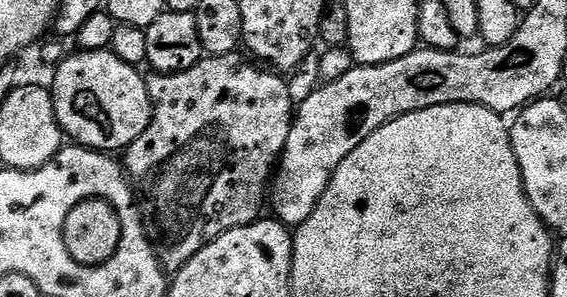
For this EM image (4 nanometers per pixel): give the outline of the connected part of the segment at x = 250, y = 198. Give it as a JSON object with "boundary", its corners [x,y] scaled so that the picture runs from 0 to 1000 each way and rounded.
{"boundary":[[[397,172],[392,178],[397,178],[392,192],[356,189],[354,205],[344,212],[344,226],[337,226],[330,239],[316,239],[314,246],[265,242],[256,259],[259,306],[266,320],[266,347],[270,350],[270,397],[259,441],[252,441],[252,455],[245,455],[245,468],[238,468],[238,481],[231,481],[217,515],[217,529],[220,529],[220,535],[217,532],[219,582],[235,646],[245,667],[249,724],[254,731],[256,785],[270,825],[279,886],[298,926],[310,923],[312,909],[323,902],[344,855],[358,845],[358,832],[365,832],[365,818],[386,805],[386,791],[393,791],[414,764],[436,764],[444,744],[451,744],[462,727],[460,700],[469,700],[471,640],[476,633],[478,599],[487,572],[489,545],[496,535],[506,455],[517,424],[520,337],[517,340],[515,320],[510,316],[508,279],[496,263],[501,256],[490,253],[444,202],[439,202],[441,209],[430,205],[429,195],[411,182],[416,175]]]}

